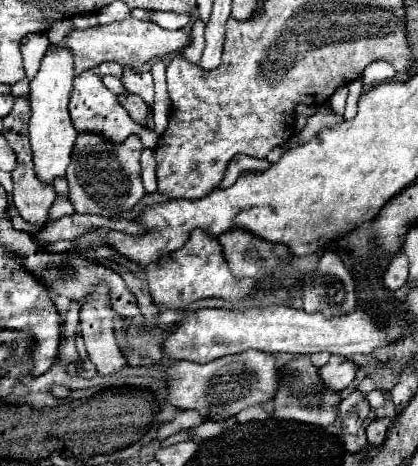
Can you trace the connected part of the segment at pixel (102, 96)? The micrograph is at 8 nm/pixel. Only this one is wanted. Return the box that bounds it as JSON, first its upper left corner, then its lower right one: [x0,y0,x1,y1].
[69,70,159,149]

